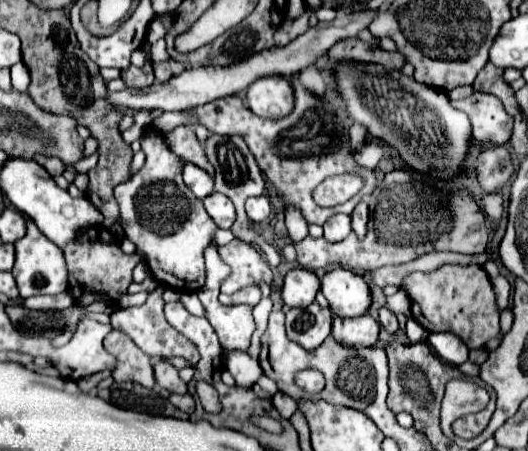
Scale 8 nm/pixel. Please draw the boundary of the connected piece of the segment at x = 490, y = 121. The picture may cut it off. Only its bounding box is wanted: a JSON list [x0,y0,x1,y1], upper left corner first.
[452,91,512,145]

